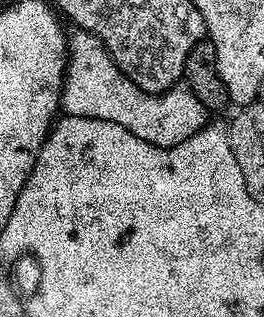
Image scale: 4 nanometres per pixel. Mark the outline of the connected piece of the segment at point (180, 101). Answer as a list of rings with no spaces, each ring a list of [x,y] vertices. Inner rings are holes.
[[[83,30],[73,31],[68,38],[68,71],[64,77],[60,106],[65,116],[118,122],[118,126],[126,126],[130,134],[138,134],[142,142],[150,142],[159,148],[173,148],[186,142],[186,138],[200,131],[206,123],[202,102],[194,98],[187,86],[168,88],[159,94],[144,92],[125,78],[104,49],[103,42]]]

